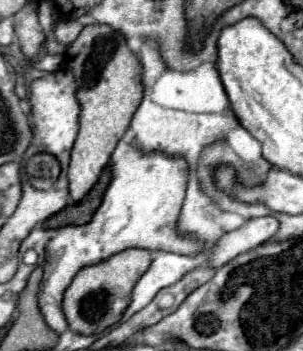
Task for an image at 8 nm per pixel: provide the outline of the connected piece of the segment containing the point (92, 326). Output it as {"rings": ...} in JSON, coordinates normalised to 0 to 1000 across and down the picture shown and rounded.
{"rings":[[[413,709],[399,721],[366,726],[366,738],[347,738],[340,749],[274,761],[274,772],[248,783],[208,846],[208,897],[221,909],[228,937],[261,954],[327,954],[353,932],[380,926],[419,880],[446,795],[459,795],[459,783],[485,772],[485,749],[498,749],[492,715]]]}

